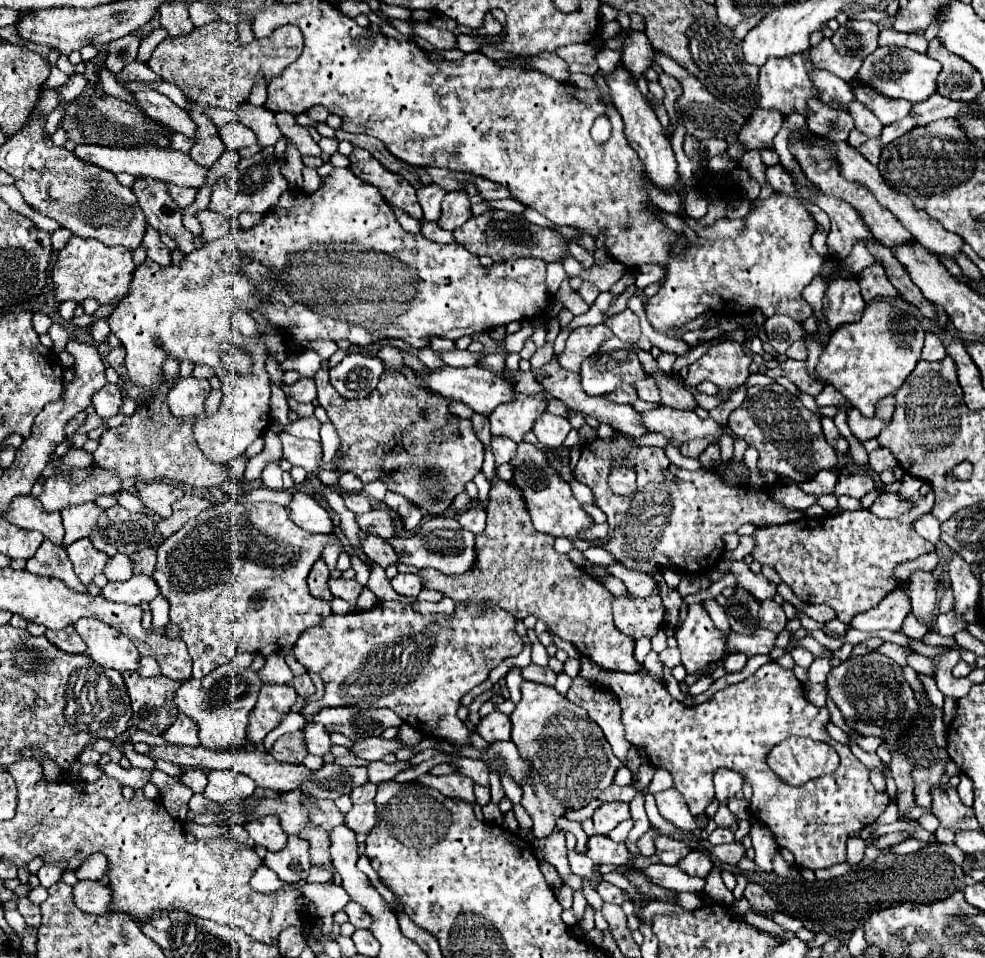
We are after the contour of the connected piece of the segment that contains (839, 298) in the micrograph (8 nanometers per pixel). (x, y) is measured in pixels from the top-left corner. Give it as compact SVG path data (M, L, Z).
M838 276L828 282L824 294L824 318L832 332L842 324L860 320L864 306L860 286L852 276Z

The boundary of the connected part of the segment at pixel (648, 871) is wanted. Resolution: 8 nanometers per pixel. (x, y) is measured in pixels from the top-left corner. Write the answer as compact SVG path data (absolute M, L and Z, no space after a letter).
M650 864L642 868L642 874L652 884L658 884L672 892L700 892L704 890L704 878L686 876L678 866L666 866L666 864Z

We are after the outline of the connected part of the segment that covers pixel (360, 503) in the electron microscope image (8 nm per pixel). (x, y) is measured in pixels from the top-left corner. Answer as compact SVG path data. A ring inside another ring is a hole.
M350 492L344 496L344 502L346 502L346 508L352 510L354 514L364 514L364 512L370 512L372 510L372 504L368 500L368 496L360 494L360 492Z

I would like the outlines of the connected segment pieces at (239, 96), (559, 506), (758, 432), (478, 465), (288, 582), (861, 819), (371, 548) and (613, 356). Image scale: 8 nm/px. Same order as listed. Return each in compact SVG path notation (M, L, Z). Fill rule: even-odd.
M216 20L212 24L194 28L194 32L180 38L170 36L156 46L148 66L164 80L180 86L184 92L188 92L190 100L194 100L192 120L196 124L196 140L188 154L196 164L212 166L226 148L218 136L218 128L204 114L204 108L214 106L235 111L242 102L248 100L254 78L260 70L266 74L266 80L272 80L302 54L302 48L304 38L298 26L280 26L268 38L242 44L236 24L230 24L226 20Z
M520 442L516 448L514 464L520 468L514 468L512 484L520 490L520 496L526 504L526 510L532 518L532 524L538 532L546 532L552 536L562 538L578 538L578 530L586 530L592 526L592 518L580 508L578 500L572 496L570 486L560 478L560 474L554 468L546 468L546 456L536 446Z
M778 384L750 386L744 404L730 414L728 426L748 446L754 446L760 452L760 470L772 470L796 484L812 480L820 470L838 466L836 450L824 438L820 416L810 412L794 394Z
M318 370L316 376L318 402L326 410L330 422L334 424L340 436L340 448L334 456L336 472L354 472L364 484L372 480L382 480L390 492L398 492L414 506L422 510L424 516L442 516L450 510L450 502L464 492L464 486L482 470L484 462L484 444L476 438L470 420L462 420L448 410L448 400L438 394L428 394L424 388L414 386L406 376L394 376L394 372L384 372L376 390L362 400L346 400L328 384L328 370ZM426 488L432 498L444 504L426 504Z
M226 502L226 504L218 504L218 506L210 506L208 510L200 512L196 518L192 518L182 530L178 530L174 536L170 536L160 548L158 548L158 564L154 570L154 580L160 586L160 594L168 600L170 604L170 624L176 624L180 628L180 638L186 642L188 652L194 660L194 670L192 676L194 678L204 678L206 674L210 674L214 668L230 662L238 652L250 652L250 654L272 654L282 650L286 644L294 644L300 634L306 628L312 628L316 624L320 624L324 618L328 618L330 612L330 602L318 600L314 596L310 596L308 592L308 572L312 568L312 564L320 558L320 552L324 548L324 544L328 542L340 542L336 536L318 536L312 532L306 532L302 528L298 528L286 514L286 508L278 506L278 504L270 504L270 502Z
M580 658L580 662L582 662L582 670L580 670L582 678L602 684L604 688L610 688L618 696L622 706L622 722L626 726L626 740L634 746L644 748L650 762L656 768L666 768L672 774L674 788L684 796L694 816L700 816L714 798L714 784L712 784L714 772L718 768L736 768L736 772L748 778L748 782L754 788L752 816L768 824L776 844L780 848L788 848L796 856L796 866L800 868L818 870L818 868L828 868L832 864L844 862L844 838L850 836L852 830L862 830L864 826L872 824L890 804L890 796L886 792L878 792L872 786L872 782L812 782L810 780L804 786L790 788L788 784L782 784L778 776L770 772L770 768L766 766L766 754L770 752L770 748L786 740L786 736L806 736L806 738L820 738L820 740L826 740L828 744L834 744L836 752L840 754L838 772L830 776L820 776L818 780L870 780L868 768L850 752L850 748L830 738L824 726L830 720L828 708L816 708L814 704L810 704L794 672L788 668L782 668L778 662L768 662L760 666L744 682L716 692L710 700L694 708L686 708L684 704L674 700L668 694L664 684L650 680L650 676L646 674L624 674L624 672L604 670L586 658Z
M368 534L368 538L362 542L362 548L364 548L364 552L368 554L368 558L370 558L372 562L376 562L378 566L382 566L382 568L388 568L390 564L398 564L396 552L394 552L392 546L386 544L386 540L382 540L382 538L376 538L376 536L370 536L370 534Z
M616 336L608 338L600 352L588 356L580 368L582 388L588 396L604 396L612 392L620 382L634 384L634 380L646 378L642 364L632 346L620 348Z

